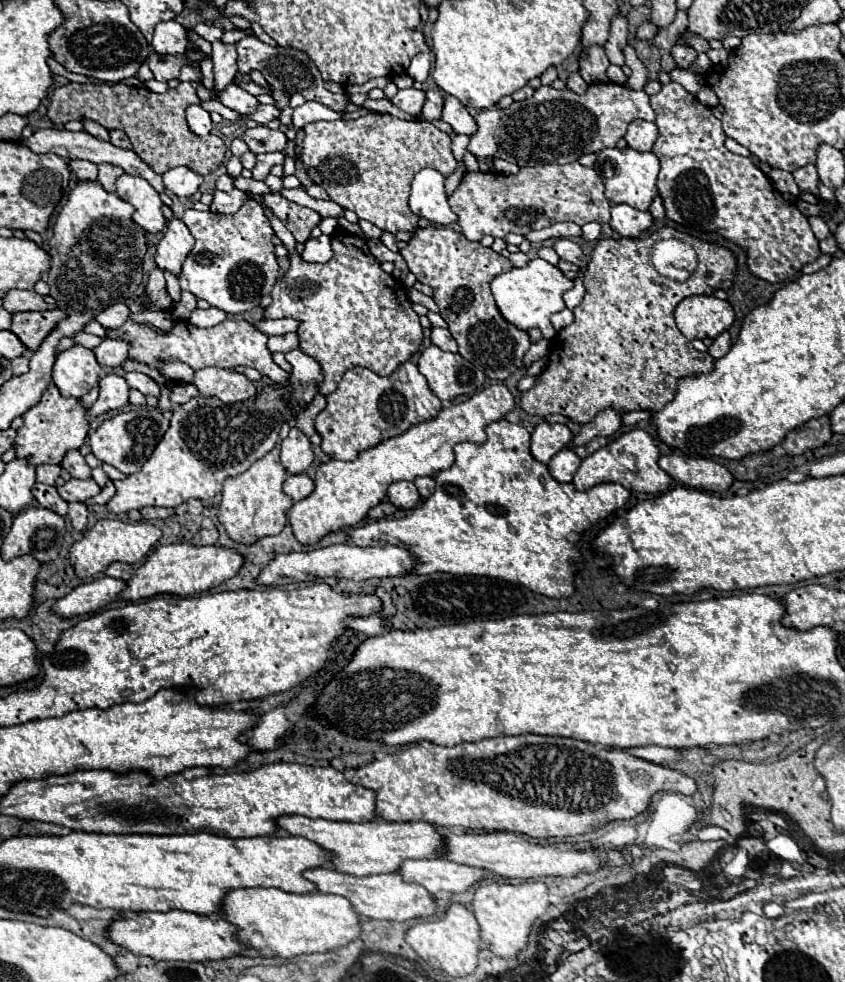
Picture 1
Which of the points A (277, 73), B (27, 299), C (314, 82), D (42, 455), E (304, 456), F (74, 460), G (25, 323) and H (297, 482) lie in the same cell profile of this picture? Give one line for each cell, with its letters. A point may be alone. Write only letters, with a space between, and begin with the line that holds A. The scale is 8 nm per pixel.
A C
B
D
E
F
G
H

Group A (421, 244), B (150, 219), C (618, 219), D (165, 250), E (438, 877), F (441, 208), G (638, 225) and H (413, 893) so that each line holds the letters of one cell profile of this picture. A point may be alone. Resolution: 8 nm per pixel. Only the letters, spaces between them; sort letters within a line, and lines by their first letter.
A
B
C G
D
E
F
H

